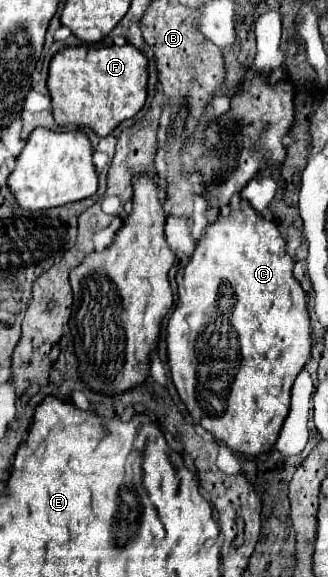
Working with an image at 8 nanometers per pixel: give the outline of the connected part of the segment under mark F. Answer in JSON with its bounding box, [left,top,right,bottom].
[48,46,146,138]

